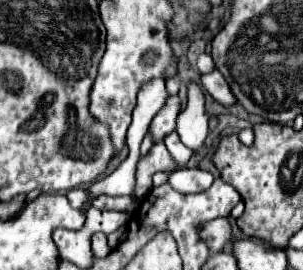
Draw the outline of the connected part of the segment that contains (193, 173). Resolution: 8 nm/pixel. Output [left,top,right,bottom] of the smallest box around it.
[169,168,213,192]

